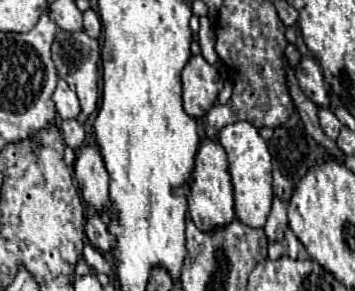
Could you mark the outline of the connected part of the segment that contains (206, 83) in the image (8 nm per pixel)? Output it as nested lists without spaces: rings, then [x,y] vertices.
[[[193,55],[183,69],[183,109],[193,119],[201,119],[217,101],[217,69],[203,55]]]

